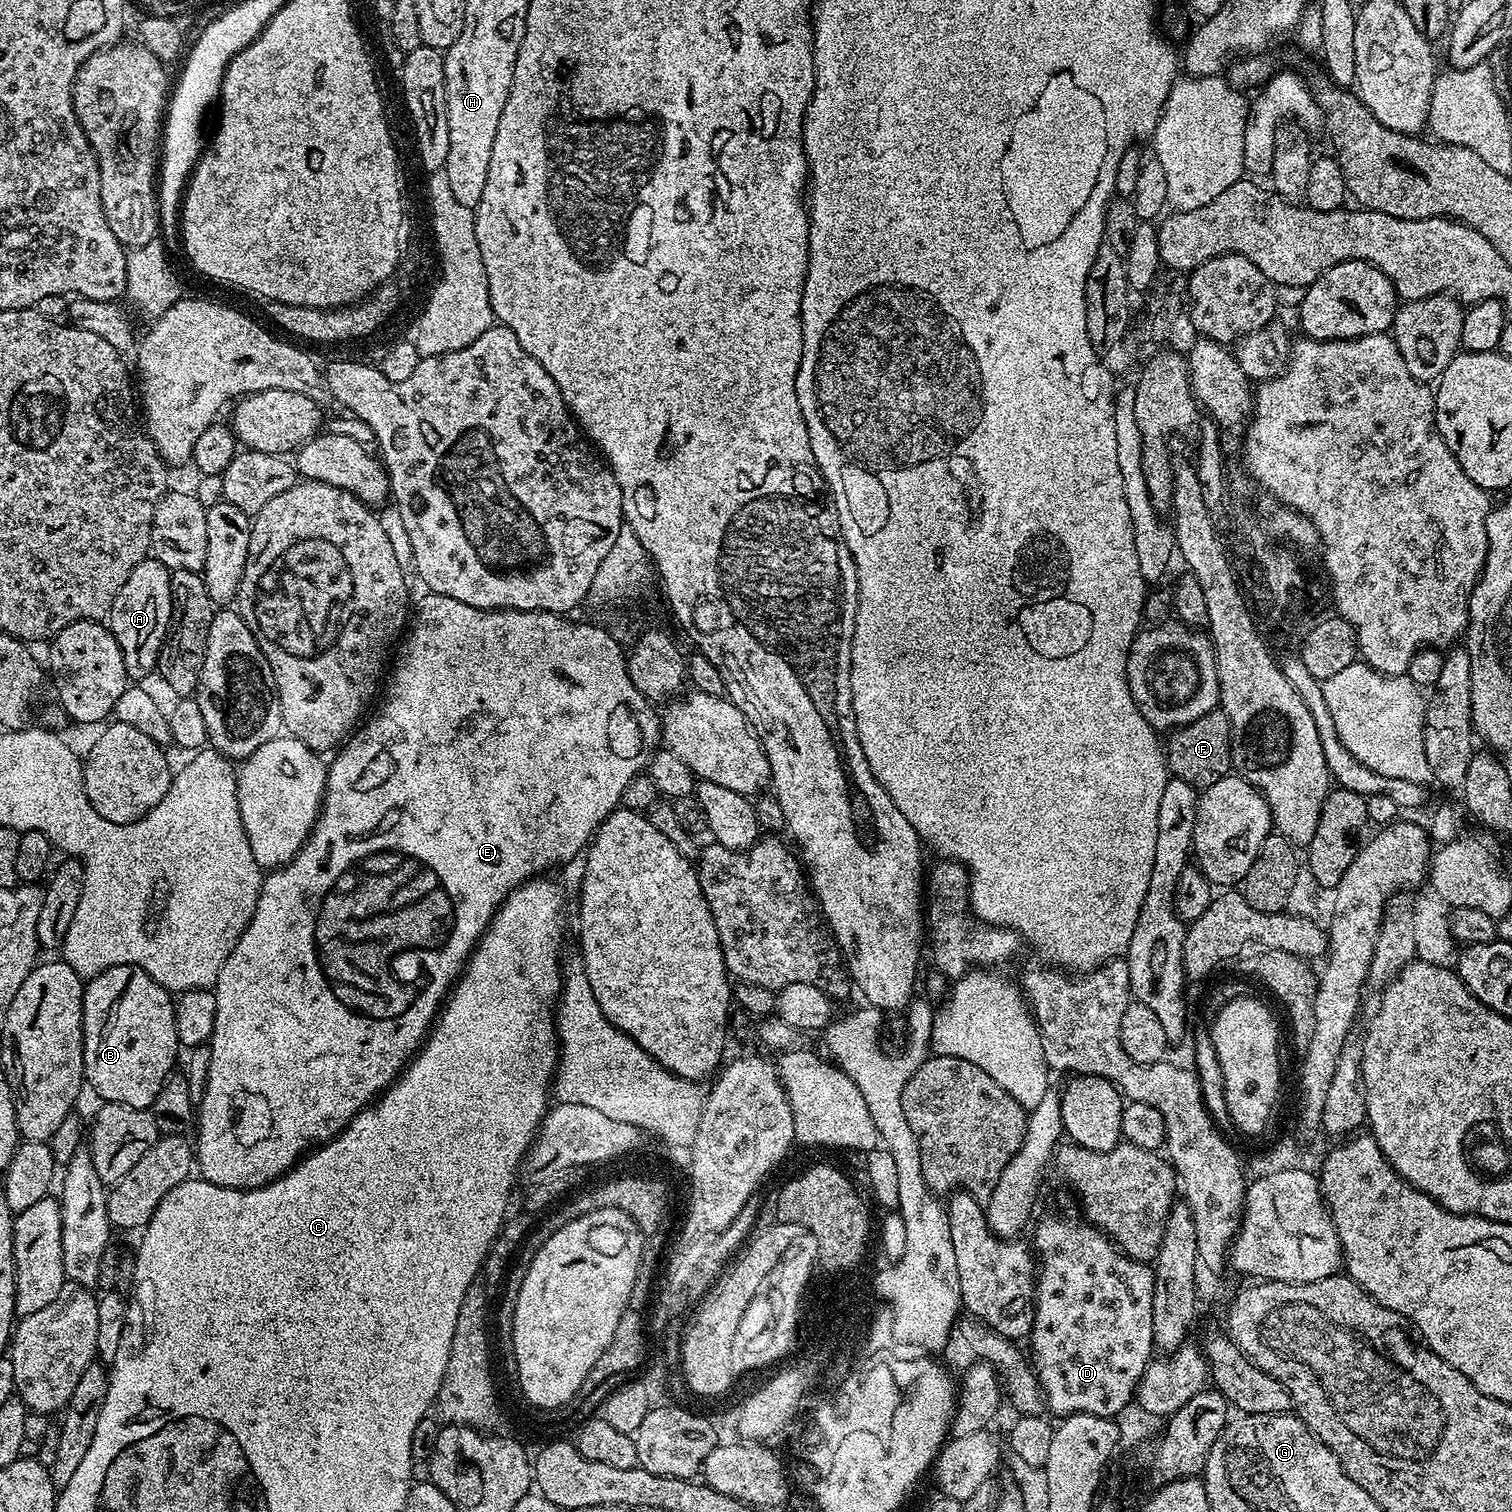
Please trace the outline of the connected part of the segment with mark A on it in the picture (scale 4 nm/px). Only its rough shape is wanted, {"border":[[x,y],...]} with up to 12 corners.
{"border":[[130,570],[106,627],[129,681],[157,671],[172,621],[171,571]]}

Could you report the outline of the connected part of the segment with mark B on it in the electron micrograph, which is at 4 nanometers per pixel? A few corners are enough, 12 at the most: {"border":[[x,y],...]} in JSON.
{"border":[[133,964],[85,983],[84,1079],[151,1109],[173,1075],[173,993]]}

